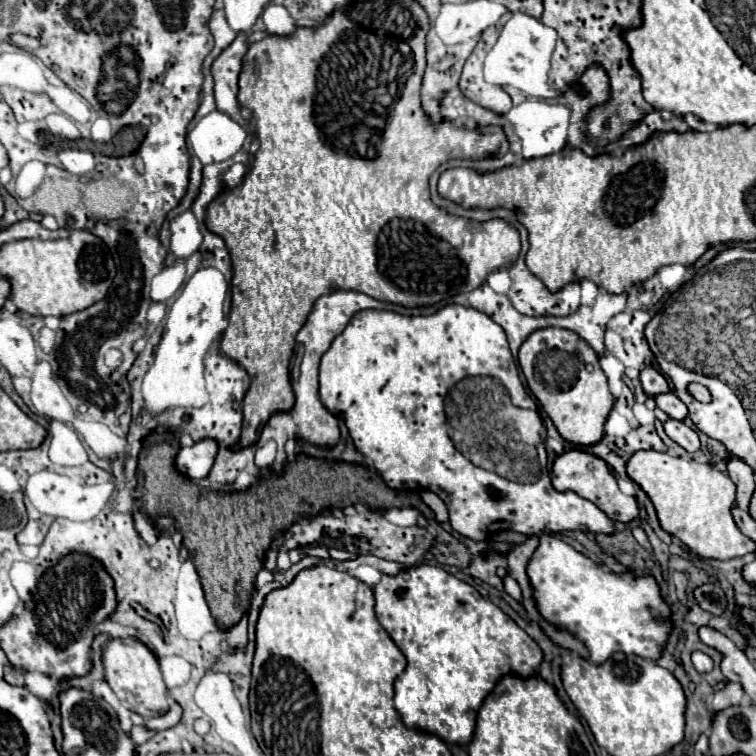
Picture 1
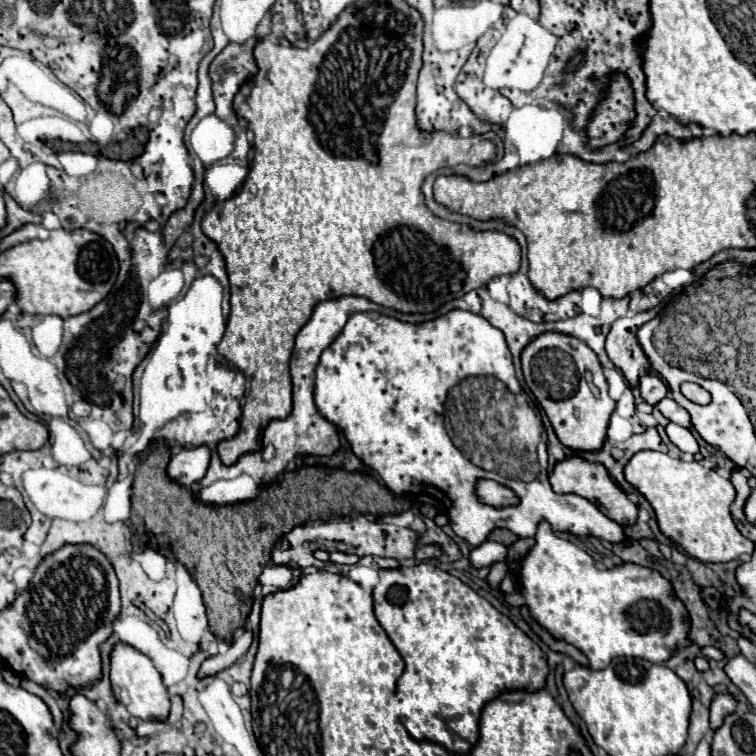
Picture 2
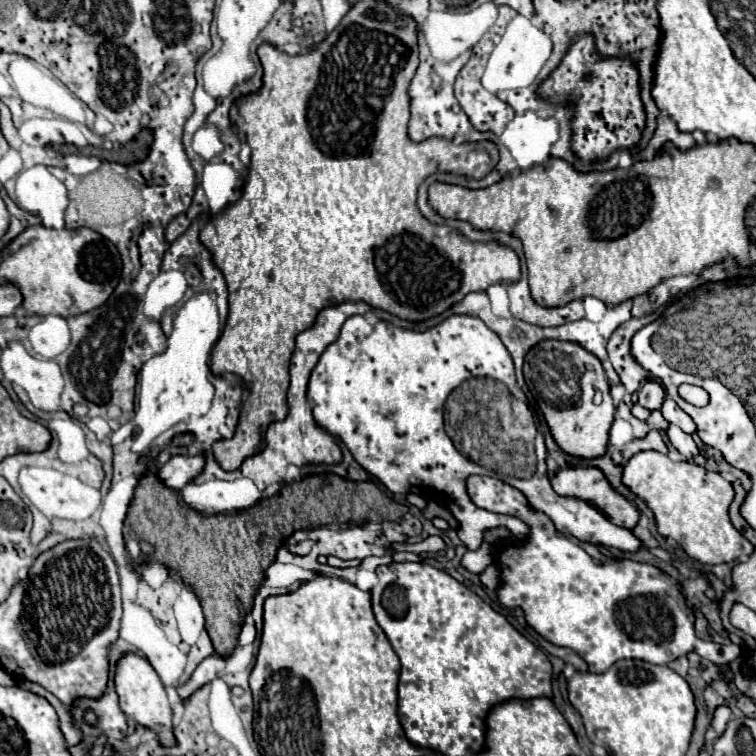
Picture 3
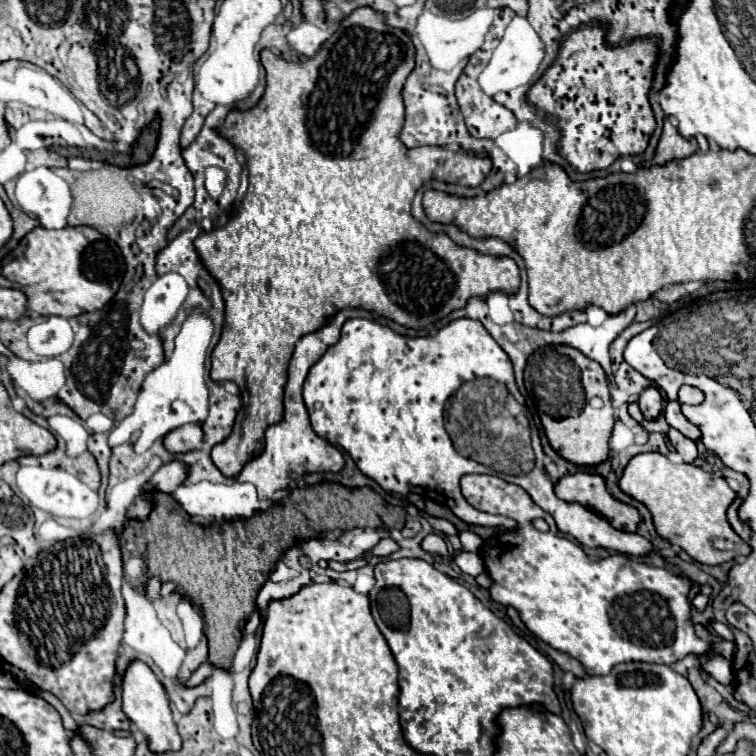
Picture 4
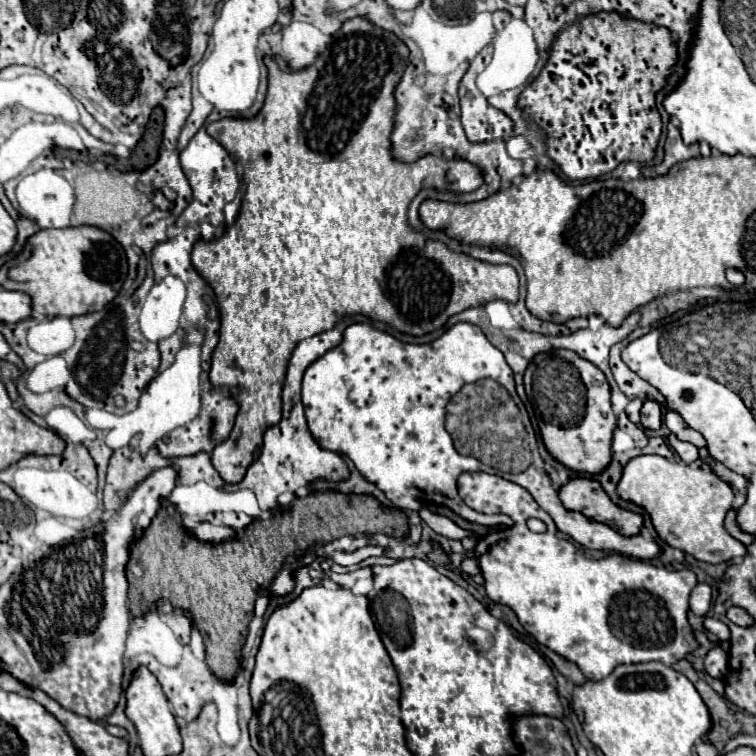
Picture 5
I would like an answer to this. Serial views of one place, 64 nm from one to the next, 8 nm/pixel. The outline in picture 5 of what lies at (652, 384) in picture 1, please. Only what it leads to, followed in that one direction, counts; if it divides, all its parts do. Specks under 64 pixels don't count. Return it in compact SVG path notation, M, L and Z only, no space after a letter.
M654 398L644 400L640 414L642 414L642 426L644 428L658 430L662 426L662 410L660 410L660 404Z

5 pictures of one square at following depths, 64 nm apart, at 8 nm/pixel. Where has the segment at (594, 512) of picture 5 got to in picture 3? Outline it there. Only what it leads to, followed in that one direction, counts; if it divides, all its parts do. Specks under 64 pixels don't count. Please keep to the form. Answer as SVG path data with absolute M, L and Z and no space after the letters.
M564 466L564 468L560 468L560 470L550 478L550 484L552 484L554 492L560 494L560 496L576 496L576 498L582 498L582 500L590 502L592 506L596 506L598 510L602 510L616 526L622 526L622 528L632 530L632 528L636 526L636 522L638 522L638 516L640 516L640 514L638 514L636 506L634 506L628 498L624 498L622 494L618 494L618 492L610 486L610 482L606 480L606 476L604 476L604 472L602 472L600 468Z

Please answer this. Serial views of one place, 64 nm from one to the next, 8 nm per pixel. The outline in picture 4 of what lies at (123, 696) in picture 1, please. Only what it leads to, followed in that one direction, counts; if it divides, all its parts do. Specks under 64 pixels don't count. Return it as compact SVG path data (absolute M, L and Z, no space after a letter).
M132 660L122 676L122 710L136 724L136 728L148 736L152 752L180 750L182 740L176 732L176 724L172 720L172 712L168 706L168 696L156 674L142 660Z

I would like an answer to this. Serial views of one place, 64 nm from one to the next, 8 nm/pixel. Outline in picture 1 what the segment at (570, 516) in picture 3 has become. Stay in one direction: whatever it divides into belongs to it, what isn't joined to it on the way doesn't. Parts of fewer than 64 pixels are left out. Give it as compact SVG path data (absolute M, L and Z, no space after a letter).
M448 304L430 316L404 316L392 310L362 310L352 316L346 330L332 342L320 364L320 400L334 414L344 414L354 446L374 462L384 482L394 490L426 488L436 492L450 512L452 528L472 540L488 540L490 536L516 530L526 536L540 532L612 532L612 522L596 504L580 498L576 492L556 492L550 476L544 470L538 482L518 484L500 478L494 472L474 466L464 458L446 434L444 396L450 386L466 376L494 376L510 392L512 404L518 408L536 410L536 402L528 396L518 376L518 368L508 348L508 338L502 326L476 308Z

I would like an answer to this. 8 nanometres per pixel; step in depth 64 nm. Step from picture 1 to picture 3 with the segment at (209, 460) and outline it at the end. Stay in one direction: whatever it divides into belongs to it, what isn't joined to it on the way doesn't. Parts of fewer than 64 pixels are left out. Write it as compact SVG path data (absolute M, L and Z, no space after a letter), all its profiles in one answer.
M204 452L190 454L190 456L176 454L160 468L158 478L166 486L174 490L182 490L186 484L196 480L196 476L200 476L202 470L204 470Z

